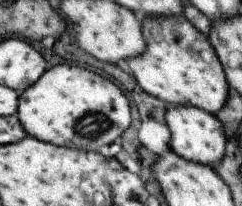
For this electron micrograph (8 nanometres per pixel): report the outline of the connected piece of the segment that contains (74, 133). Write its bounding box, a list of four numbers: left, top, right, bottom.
[16,64,132,151]

